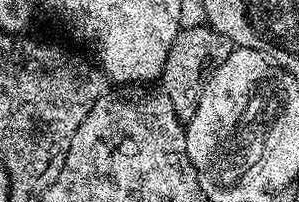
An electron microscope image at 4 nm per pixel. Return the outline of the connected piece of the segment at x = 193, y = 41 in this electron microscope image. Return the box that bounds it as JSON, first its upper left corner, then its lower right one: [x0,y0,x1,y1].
[161,25,233,125]

